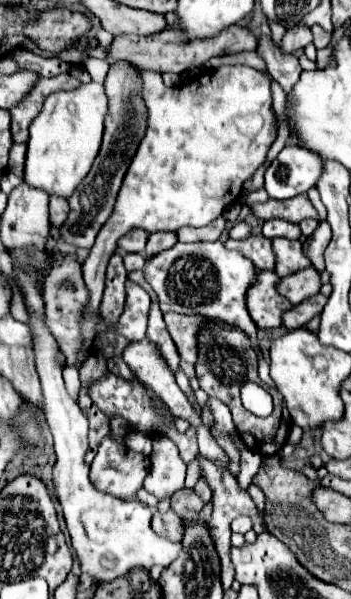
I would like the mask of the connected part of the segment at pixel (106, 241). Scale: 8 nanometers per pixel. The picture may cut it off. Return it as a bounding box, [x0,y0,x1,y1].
[63,65,277,399]

